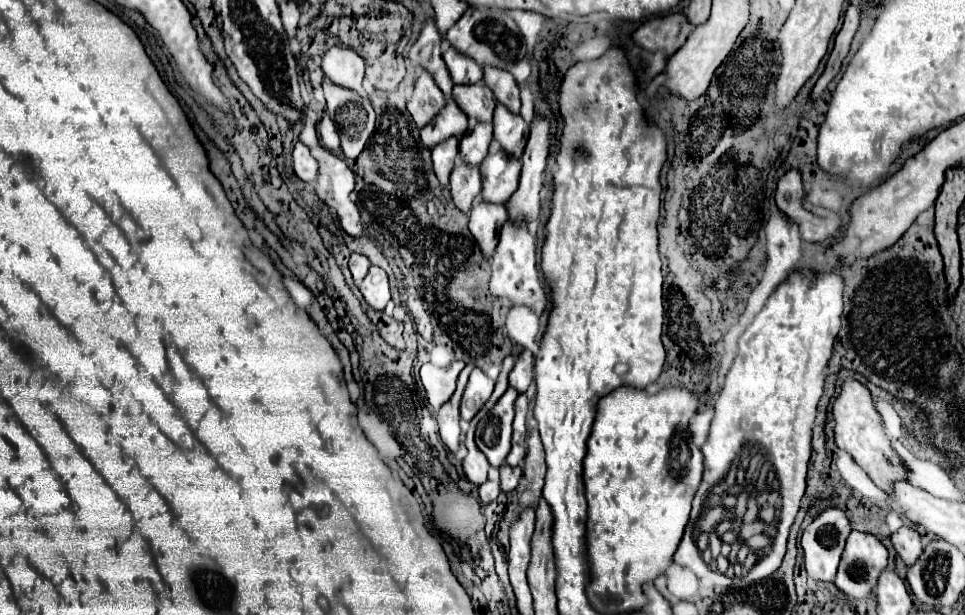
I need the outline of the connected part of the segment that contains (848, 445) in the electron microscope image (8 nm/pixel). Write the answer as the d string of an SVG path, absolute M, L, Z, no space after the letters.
M848 380L840 392L840 396L834 402L832 408L834 414L834 436L836 436L836 444L838 448L842 448L844 452L848 452L854 462L876 482L876 480L884 480L884 482L898 482L902 480L902 460L896 454L888 434L884 432L882 426L882 418L874 406L872 394L866 386L862 386L856 380Z

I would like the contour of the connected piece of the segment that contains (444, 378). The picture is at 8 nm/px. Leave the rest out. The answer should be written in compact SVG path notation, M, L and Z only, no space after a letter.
M452 362L446 368L436 368L432 364L424 364L420 368L420 378L422 378L422 386L426 392L428 402L432 404L434 410L438 410L444 402L450 400L450 396L456 390L456 380L458 374L462 372L466 364L462 362Z

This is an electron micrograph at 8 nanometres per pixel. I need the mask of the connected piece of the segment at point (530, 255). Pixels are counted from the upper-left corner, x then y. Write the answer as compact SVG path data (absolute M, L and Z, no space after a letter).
M508 218L500 232L500 244L492 256L490 292L494 296L510 298L512 304L526 304L534 308L538 314L542 314L548 304L548 294L540 270L536 266L536 250L538 250L538 238L534 232L530 232L528 224L524 220Z

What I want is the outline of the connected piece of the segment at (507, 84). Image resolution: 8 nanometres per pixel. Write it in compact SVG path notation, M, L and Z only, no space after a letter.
M484 66L484 82L494 92L496 100L500 104L508 106L508 110L518 114L518 110L520 110L520 90L518 90L514 76L508 70Z

